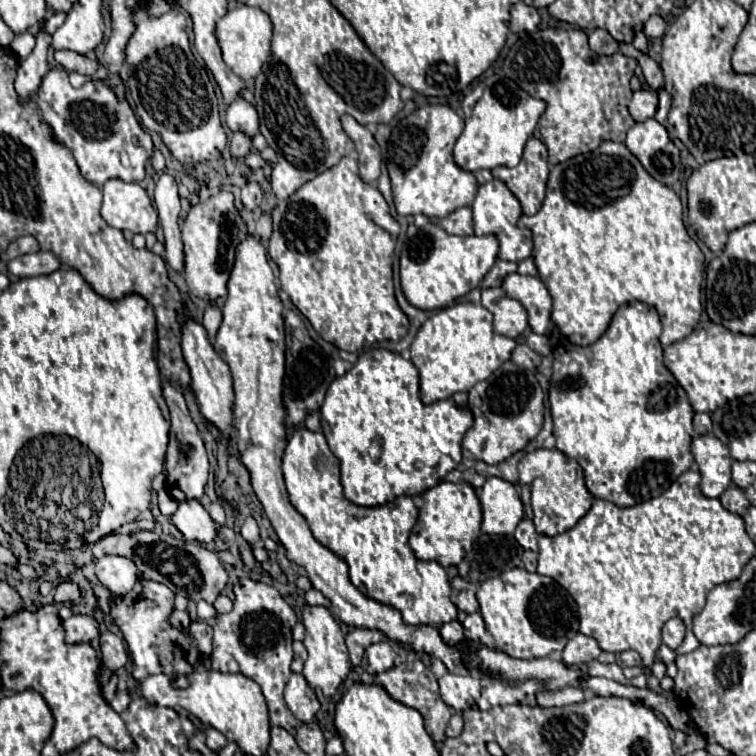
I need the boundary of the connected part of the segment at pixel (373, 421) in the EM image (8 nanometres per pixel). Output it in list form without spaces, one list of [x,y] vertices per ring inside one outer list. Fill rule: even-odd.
[[[371,349],[341,377],[335,377],[321,405],[321,429],[327,435],[333,455],[339,459],[341,485],[345,497],[363,507],[385,505],[401,495],[421,495],[437,485],[461,461],[461,441],[473,425],[469,409],[459,407],[453,399],[423,405],[417,395],[417,367],[399,353],[387,349]]]

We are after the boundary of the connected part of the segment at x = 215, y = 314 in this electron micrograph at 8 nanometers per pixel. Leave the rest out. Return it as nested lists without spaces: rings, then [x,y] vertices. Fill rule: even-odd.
[[[211,305],[211,307],[205,311],[203,327],[207,329],[207,333],[210,337],[215,337],[219,329],[219,325],[221,325],[221,309],[217,309],[215,305]]]

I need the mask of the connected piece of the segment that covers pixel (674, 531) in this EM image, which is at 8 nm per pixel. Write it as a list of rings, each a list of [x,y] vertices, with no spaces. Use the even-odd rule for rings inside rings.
[[[689,469],[663,495],[635,507],[617,507],[609,501],[595,499],[587,515],[581,517],[575,527],[555,537],[539,537],[537,573],[555,579],[573,595],[579,607],[579,631],[597,639],[603,651],[621,653],[633,649],[641,655],[643,667],[651,667],[661,645],[661,627],[675,615],[685,621],[687,629],[676,653],[694,651],[700,642],[692,632],[693,615],[705,607],[705,597],[715,585],[737,579],[753,557],[755,543],[747,535],[743,519],[729,513],[719,499],[705,497],[699,489],[699,481],[701,475]]]

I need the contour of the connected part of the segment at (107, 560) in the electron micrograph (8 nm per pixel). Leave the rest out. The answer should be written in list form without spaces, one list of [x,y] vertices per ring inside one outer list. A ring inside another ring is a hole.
[[[107,555],[97,561],[97,579],[113,593],[125,595],[137,583],[137,567],[131,559],[119,555]]]

